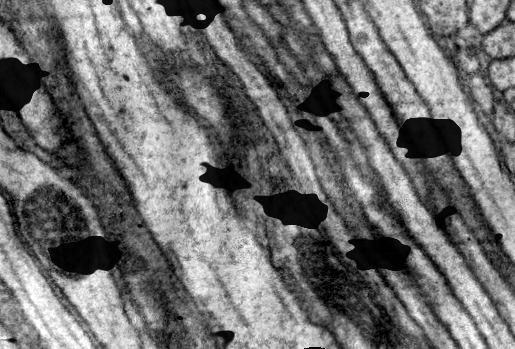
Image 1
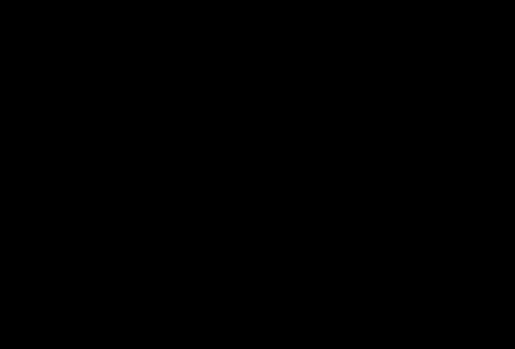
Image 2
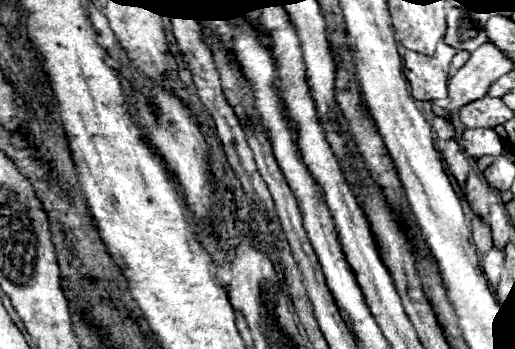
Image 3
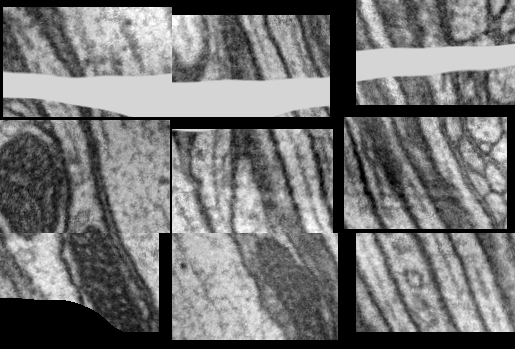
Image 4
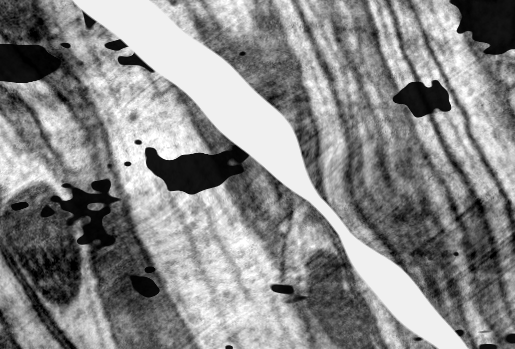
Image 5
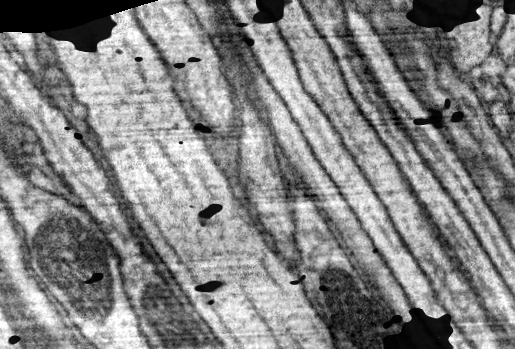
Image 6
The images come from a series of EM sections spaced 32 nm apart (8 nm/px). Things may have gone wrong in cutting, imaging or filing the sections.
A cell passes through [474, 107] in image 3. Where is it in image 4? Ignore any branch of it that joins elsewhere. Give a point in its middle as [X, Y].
[514, 83]

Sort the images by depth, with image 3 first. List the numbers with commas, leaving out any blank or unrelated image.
3, 1, 5, 6, 4

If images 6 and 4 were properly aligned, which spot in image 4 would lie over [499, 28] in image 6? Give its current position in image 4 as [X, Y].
[499, 10]

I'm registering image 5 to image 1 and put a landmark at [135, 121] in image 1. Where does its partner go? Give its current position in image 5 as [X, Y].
[142, 130]

